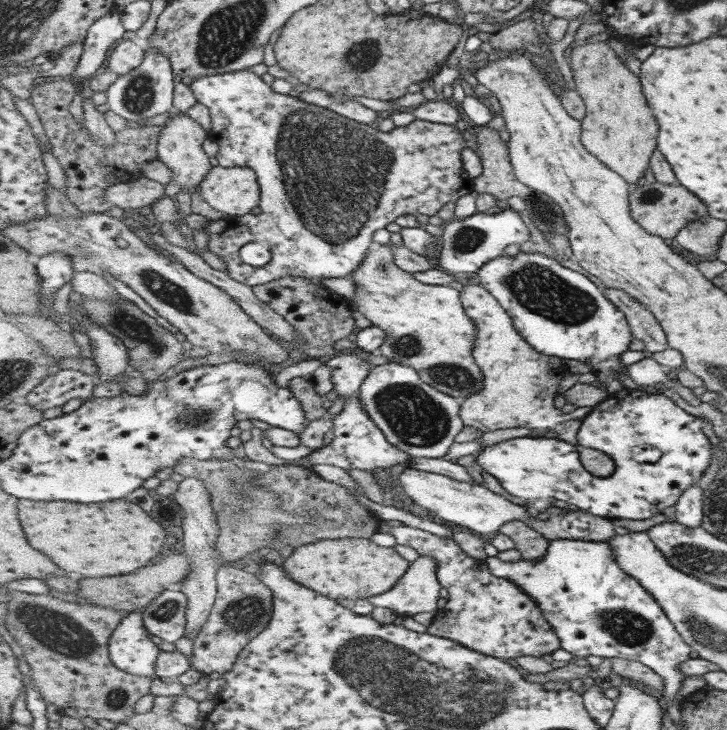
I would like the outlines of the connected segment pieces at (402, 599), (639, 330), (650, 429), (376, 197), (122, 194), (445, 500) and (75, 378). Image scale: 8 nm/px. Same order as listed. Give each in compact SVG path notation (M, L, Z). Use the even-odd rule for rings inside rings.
M419 556L391 591L365 599L373 606L389 608L403 617L438 611L437 602L444 588L438 580L438 564L431 556Z
M605 286L604 294L628 318L635 339L643 340L647 350L663 352L669 348L667 333L656 315L639 299L621 289Z
M625 388L623 391L610 393L607 399L590 409L579 428L578 446L551 434L543 437L529 434L487 446L475 455L475 462L480 471L491 474L505 491L521 499L554 498L557 504L566 508L579 508L605 519L647 520L671 506L676 507L681 495L685 494L689 487L693 487L693 484L698 483L705 468L711 464L711 442L703 434L703 426L701 418L685 412L671 398L661 393L651 394L645 388ZM579 445L611 455L616 464L615 472L607 478L589 472L580 459ZM647 448L658 448L662 452L660 459L653 463L635 460L635 452L643 452Z
M241 70L239 72L229 72L227 74L219 74L215 76L201 77L194 79L190 87L197 98L198 103L205 104L211 110L213 119L213 128L209 132L209 138L219 144L219 152L216 157L220 166L224 168L246 167L251 168L258 177L261 187L260 209L261 213L233 218L226 216L221 220L210 221L205 224L203 230L209 236L209 250L219 254L225 262L227 262L227 273L233 279L245 283L246 285L255 287L260 284L267 284L273 280L285 278L285 276L301 276L301 278L317 281L321 278L348 278L353 272L365 262L369 250L375 245L373 236L377 230L387 228L387 224L395 222L399 216L406 214L417 215L426 214L427 216L435 216L439 214L439 210L449 204L449 202L457 202L459 198L471 194L475 190L476 182L471 179L465 170L465 164L461 160L461 152L463 148L471 145L470 137L467 133L460 130L456 125L439 124L438 122L429 122L426 120L417 119L409 126L395 126L391 131L382 132L379 129L372 128L371 125L357 122L356 120L347 118L346 116L332 112L327 108L316 106L293 98L287 94L280 94L272 88L272 83L267 84L261 76L253 74L250 70ZM252 242L260 242L270 247L273 253L271 262L265 266L253 266L247 264L240 257L240 252L243 246Z
M144 176L127 182L117 182L103 192L105 201L124 212L143 210L166 196L166 186Z
M411 466L399 473L398 481L409 499L427 509L430 514L484 536L499 532L499 528L507 522L519 520L528 524L528 520L535 518L535 513L528 506L513 504L483 485L455 480L441 473L425 472Z
M64 368L59 374L49 376L47 380L42 381L41 386L29 392L24 400L27 400L29 406L40 411L55 408L55 406L63 407L75 398L83 399L83 404L85 404L95 399L93 390L95 390L96 383L95 375Z

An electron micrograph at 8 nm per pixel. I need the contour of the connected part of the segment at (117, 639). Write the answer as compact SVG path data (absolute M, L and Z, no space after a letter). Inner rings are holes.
M142 611L126 615L109 642L113 663L133 675L157 678L156 666L161 655L161 648L153 642L149 633L148 628L145 627Z

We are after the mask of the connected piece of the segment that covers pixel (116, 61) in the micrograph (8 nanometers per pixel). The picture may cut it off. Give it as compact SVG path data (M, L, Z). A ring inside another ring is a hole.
M134 38L122 41L109 56L108 68L112 72L124 76L139 68L144 63L145 56L145 45L142 42Z

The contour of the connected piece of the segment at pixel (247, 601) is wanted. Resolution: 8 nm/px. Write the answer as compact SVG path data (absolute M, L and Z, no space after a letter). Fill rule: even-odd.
M223 565L217 572L218 594L213 610L207 618L207 624L195 636L191 665L202 674L213 672L224 675L236 666L241 652L269 626L273 616L273 591L269 589L251 569L245 570L235 566Z

